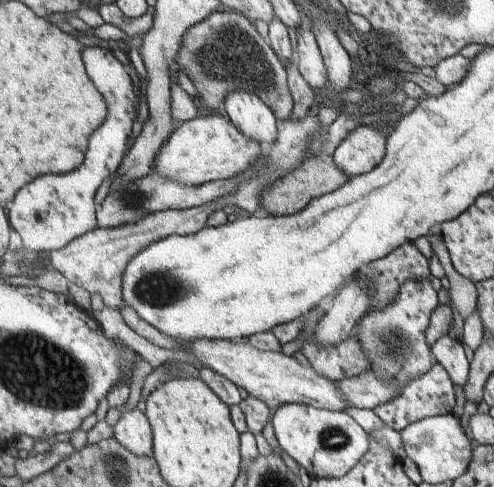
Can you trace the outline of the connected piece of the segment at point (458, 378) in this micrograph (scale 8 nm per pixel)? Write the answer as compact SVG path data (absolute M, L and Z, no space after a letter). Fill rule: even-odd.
M449 335L441 336L431 346L436 360L450 375L453 383L465 387L469 375L469 361L466 357L466 350L458 339L451 338Z

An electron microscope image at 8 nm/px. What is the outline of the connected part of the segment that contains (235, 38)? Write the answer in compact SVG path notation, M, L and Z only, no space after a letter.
M218 8L206 20L192 26L183 38L179 62L182 71L199 88L199 100L194 100L203 113L216 114L234 91L250 91L260 95L281 122L292 120L295 98L291 91L288 66L250 22L247 14Z

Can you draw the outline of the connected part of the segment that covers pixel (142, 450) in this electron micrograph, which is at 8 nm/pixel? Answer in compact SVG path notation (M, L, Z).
M135 408L124 413L115 427L115 436L134 454L141 457L154 457L155 432L146 412Z

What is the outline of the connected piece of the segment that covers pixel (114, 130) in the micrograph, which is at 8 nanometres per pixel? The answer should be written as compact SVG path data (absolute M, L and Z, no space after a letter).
M88 47L84 53L87 69L96 86L109 102L107 121L92 136L87 161L71 173L40 177L24 187L9 205L11 225L21 234L25 247L41 252L54 252L65 249L77 238L83 237L99 227L99 211L96 196L121 169L128 148L132 148L134 124L138 118L136 92L137 79L132 69L124 66L118 58L101 47Z

